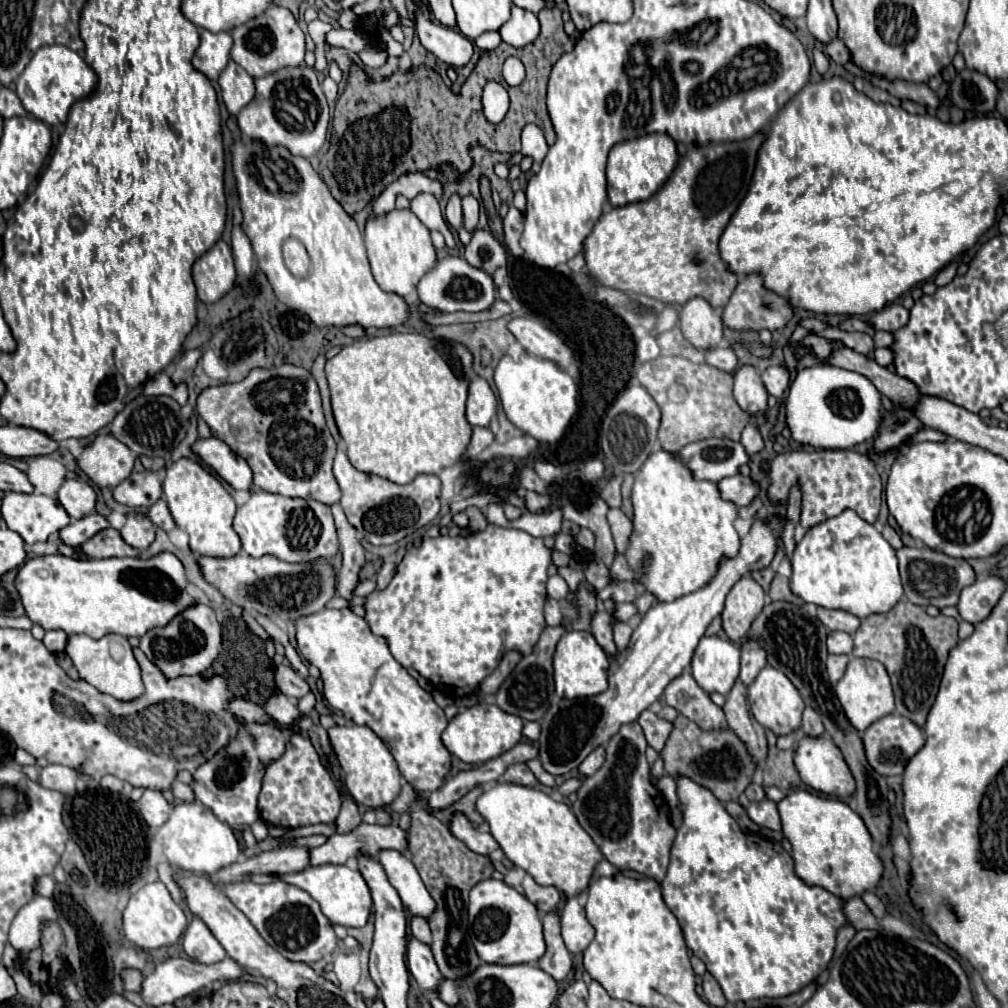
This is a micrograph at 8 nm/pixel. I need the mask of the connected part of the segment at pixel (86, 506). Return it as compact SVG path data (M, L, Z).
M69 478L59 488L59 502L67 510L67 514L75 520L91 514L95 508L95 500L97 500L97 494L87 482Z

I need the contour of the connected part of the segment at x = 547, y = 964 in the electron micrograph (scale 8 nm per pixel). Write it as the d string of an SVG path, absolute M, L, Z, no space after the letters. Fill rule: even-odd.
M549 912L543 916L543 934L545 934L545 944L547 950L545 954L539 958L537 966L551 974L557 982L561 982L569 970L571 970L571 954L563 944L561 938L561 930L559 930L559 916L557 912Z

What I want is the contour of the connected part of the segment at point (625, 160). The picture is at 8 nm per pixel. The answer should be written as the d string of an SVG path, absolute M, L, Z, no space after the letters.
M647 134L635 140L617 144L607 162L607 182L609 182L609 200L613 206L625 206L631 202L651 198L661 184L669 178L679 160L675 140L669 134Z

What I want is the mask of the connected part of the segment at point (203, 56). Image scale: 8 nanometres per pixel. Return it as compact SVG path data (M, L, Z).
M201 28L201 46L193 56L193 66L201 70L211 82L217 82L219 74L229 62L233 38L229 32L209 32Z

